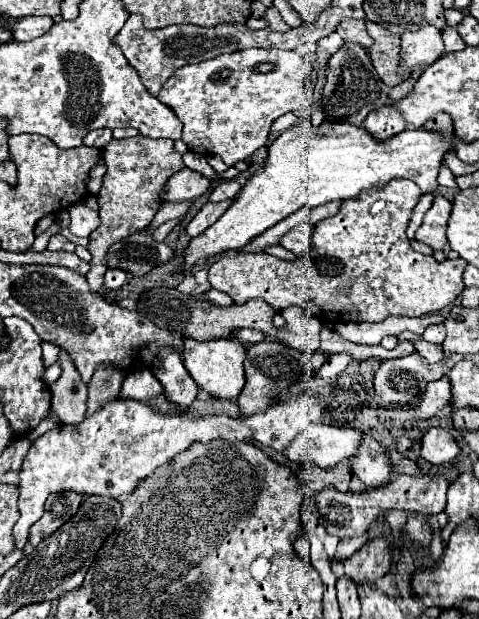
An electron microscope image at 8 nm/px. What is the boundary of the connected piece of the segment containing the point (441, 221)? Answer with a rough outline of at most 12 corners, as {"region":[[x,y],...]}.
{"region":[[436,197],[416,239],[434,251],[446,247],[452,203]]}

